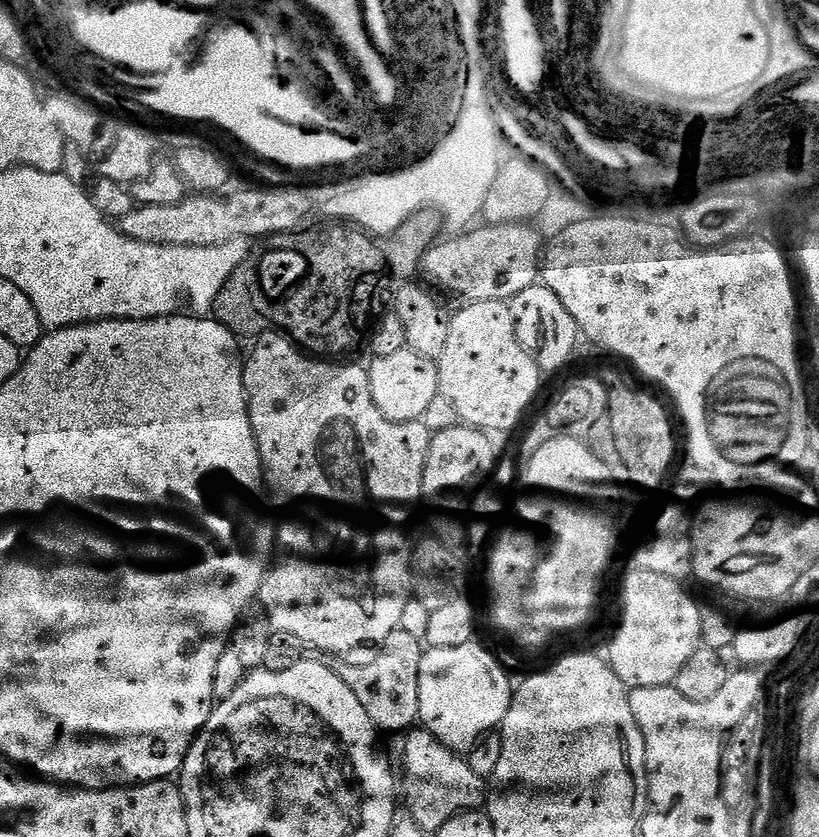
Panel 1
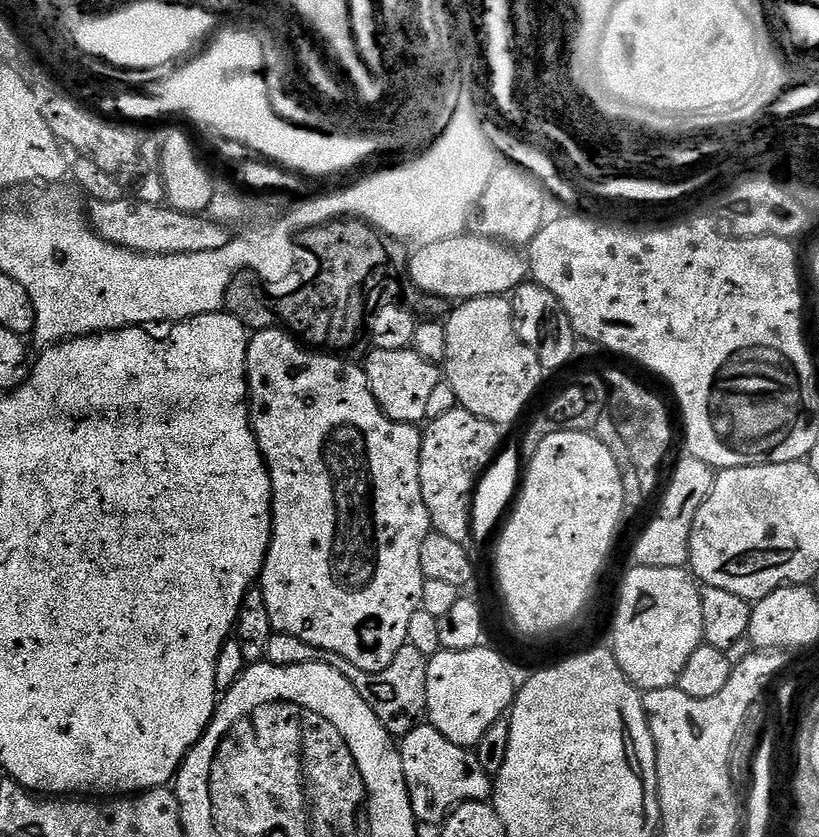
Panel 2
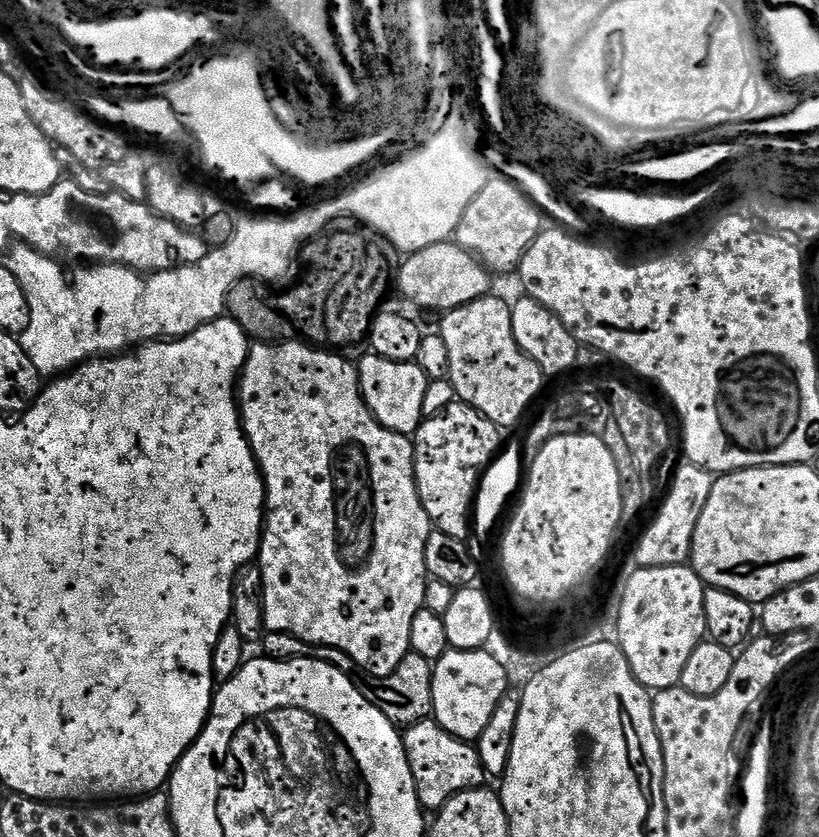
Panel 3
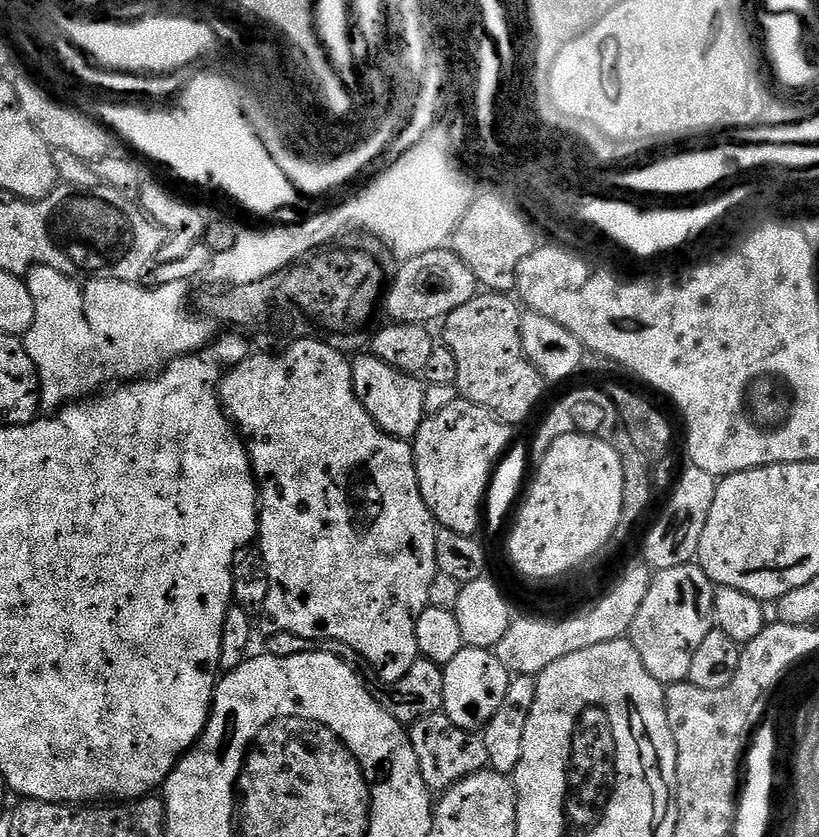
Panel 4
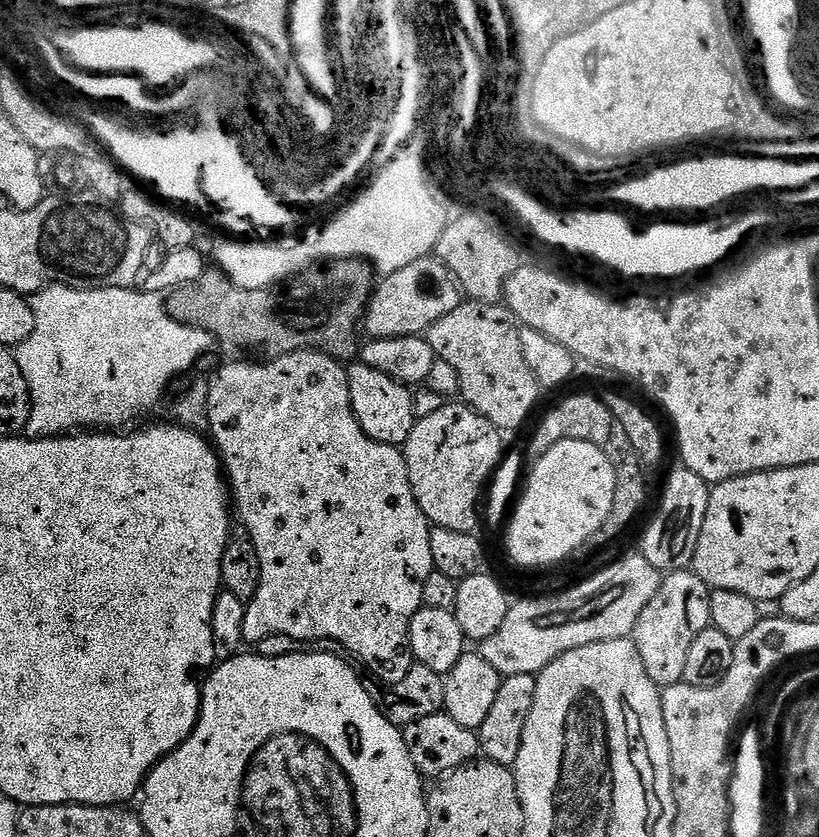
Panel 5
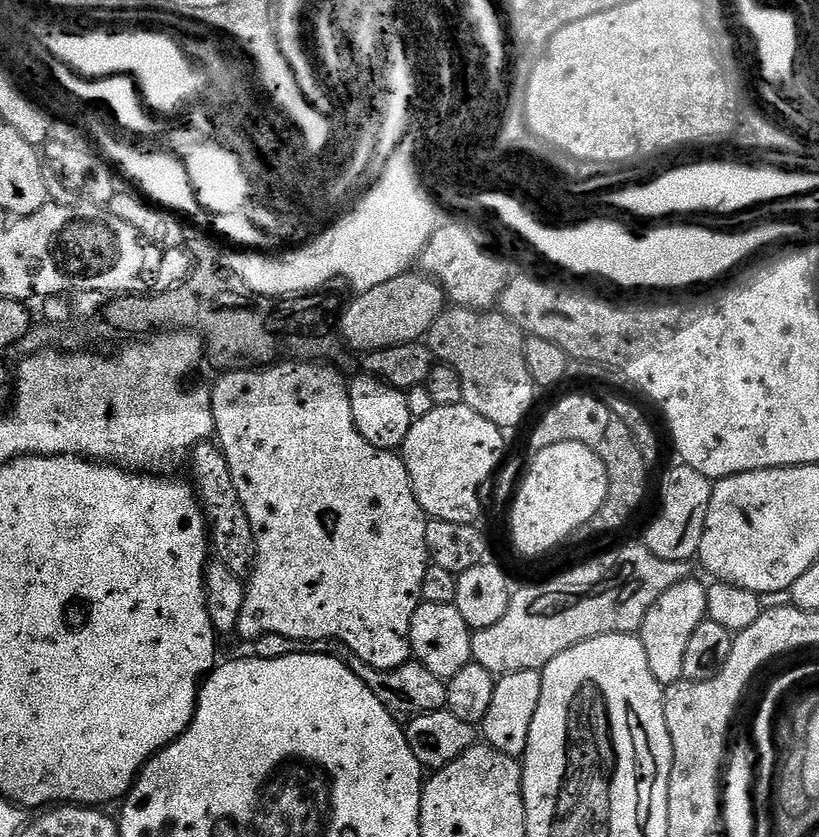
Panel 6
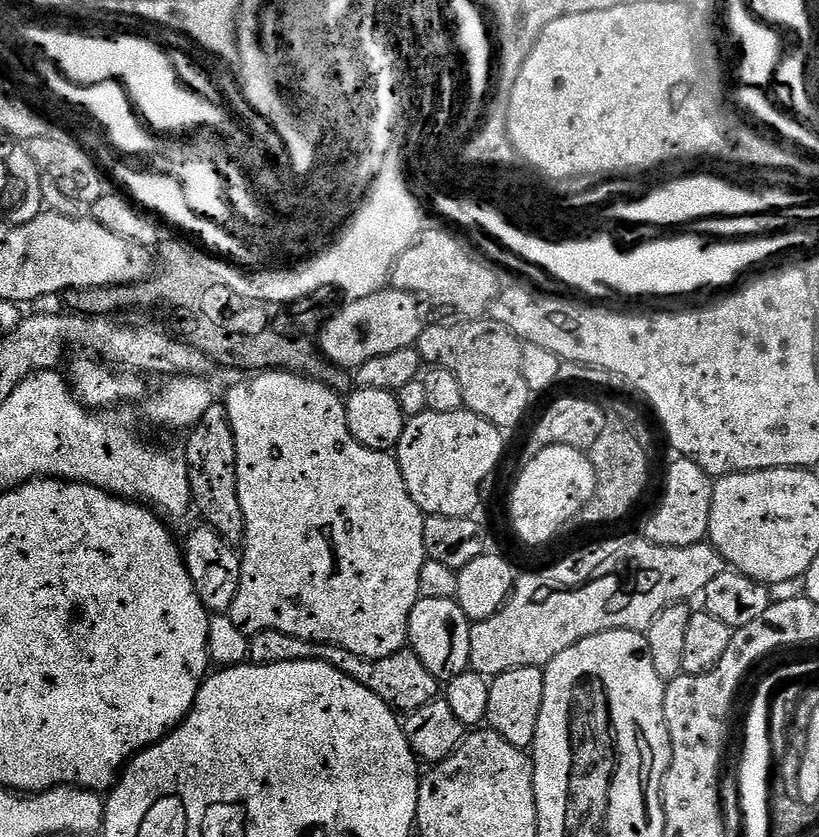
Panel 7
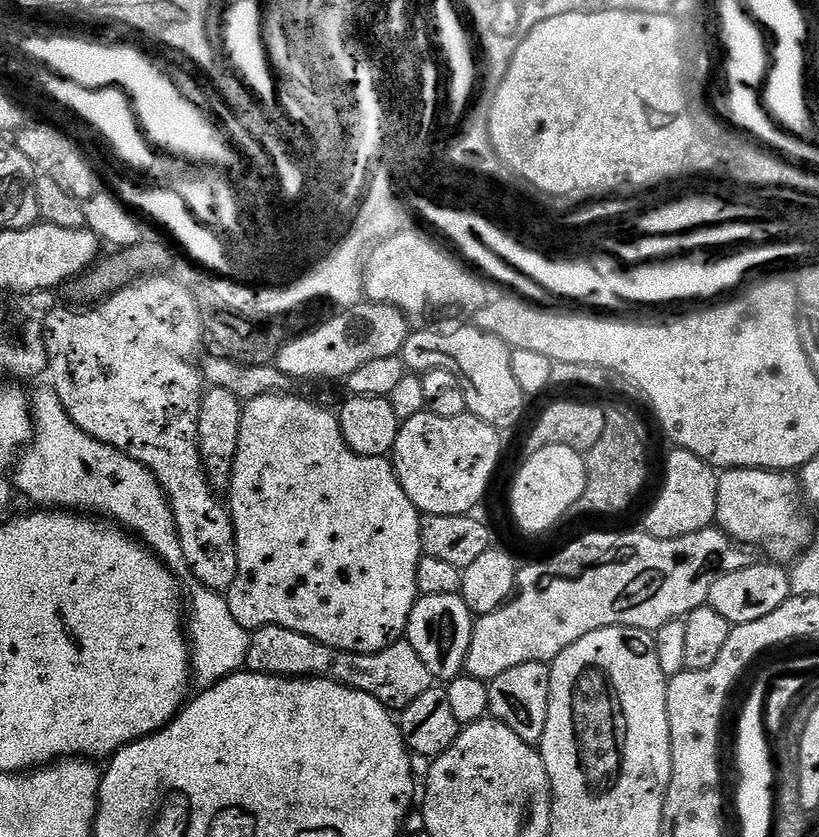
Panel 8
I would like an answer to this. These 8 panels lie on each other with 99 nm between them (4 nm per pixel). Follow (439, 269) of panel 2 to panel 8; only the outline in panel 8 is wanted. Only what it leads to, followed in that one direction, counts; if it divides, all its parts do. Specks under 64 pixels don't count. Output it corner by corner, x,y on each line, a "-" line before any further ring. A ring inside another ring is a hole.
361,302
349,312
341,311
333,320
325,322
321,328
300,336
283,345
274,363
297,382
317,382
316,380
343,381
358,366
375,362
378,358
390,358
403,353
404,343
410,335
409,317
393,304

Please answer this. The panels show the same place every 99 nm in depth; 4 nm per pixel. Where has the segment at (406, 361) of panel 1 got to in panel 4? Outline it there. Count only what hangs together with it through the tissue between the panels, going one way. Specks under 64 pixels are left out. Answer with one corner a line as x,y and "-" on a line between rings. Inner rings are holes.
365,354
352,364
352,388
364,407
364,412
388,436
397,436
404,442
411,441
418,426
425,418
424,389
415,375
398,372
382,363
378,357

